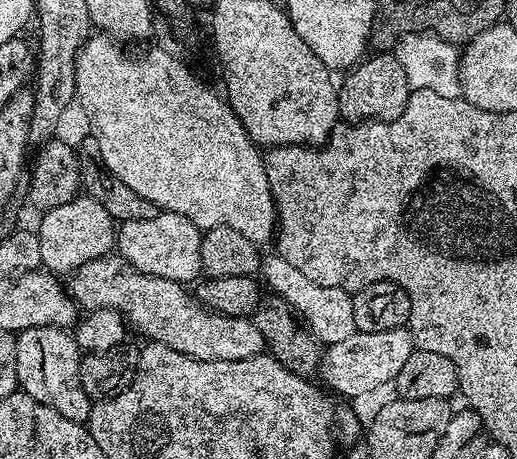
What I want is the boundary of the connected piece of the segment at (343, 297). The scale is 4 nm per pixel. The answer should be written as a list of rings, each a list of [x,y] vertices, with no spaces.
[[[277,256],[263,257],[261,259],[260,274],[264,282],[264,277],[266,277],[267,283],[265,282],[265,285],[267,287],[270,285],[274,289],[271,291],[277,297],[283,298],[304,319],[311,332],[318,338],[319,343],[329,344],[336,340],[344,340],[346,337],[356,333],[354,317],[352,316],[354,299],[351,291],[316,284],[316,280],[308,280],[308,276],[304,276],[304,272],[298,271],[297,268],[292,268],[292,264],[288,264],[288,260]]]

